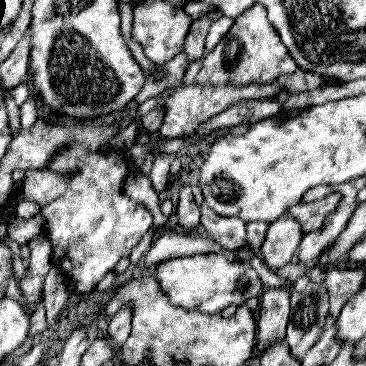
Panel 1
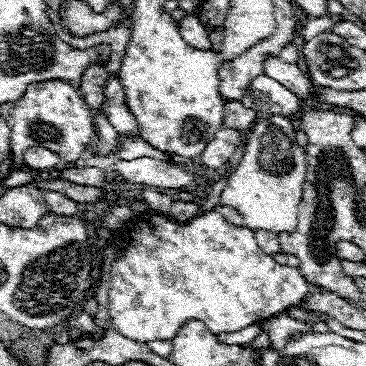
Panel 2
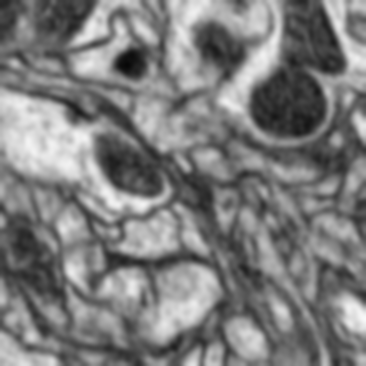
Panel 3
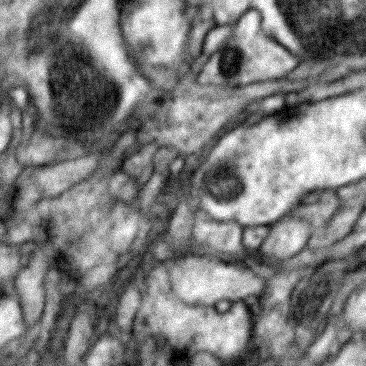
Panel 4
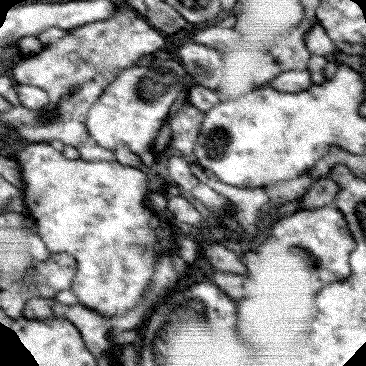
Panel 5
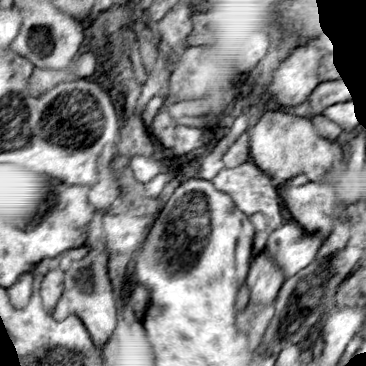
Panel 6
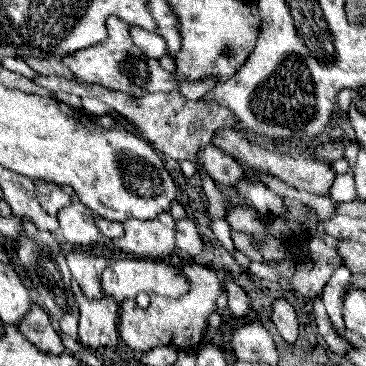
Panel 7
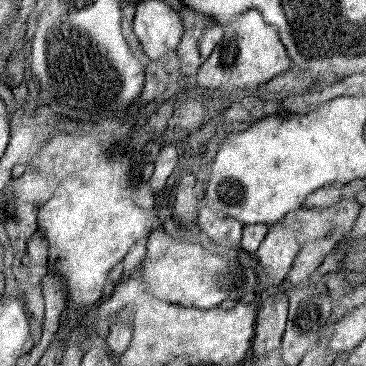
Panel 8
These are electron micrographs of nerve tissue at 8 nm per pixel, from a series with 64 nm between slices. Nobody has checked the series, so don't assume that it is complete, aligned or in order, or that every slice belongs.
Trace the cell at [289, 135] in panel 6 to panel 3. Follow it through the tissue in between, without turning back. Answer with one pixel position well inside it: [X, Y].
[185, 296]

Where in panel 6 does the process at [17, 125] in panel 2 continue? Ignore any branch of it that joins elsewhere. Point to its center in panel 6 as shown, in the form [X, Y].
[87, 292]

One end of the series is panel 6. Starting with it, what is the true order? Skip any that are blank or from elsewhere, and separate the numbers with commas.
6, 3, 7, 4, 1, 8, 5, 2

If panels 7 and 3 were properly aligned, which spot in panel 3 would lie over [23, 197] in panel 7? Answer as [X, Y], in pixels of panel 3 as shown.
[22, 209]

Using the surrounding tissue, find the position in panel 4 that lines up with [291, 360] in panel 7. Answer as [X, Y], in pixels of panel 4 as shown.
[76, 365]

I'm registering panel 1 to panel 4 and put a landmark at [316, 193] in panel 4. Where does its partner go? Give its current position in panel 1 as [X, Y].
[315, 189]

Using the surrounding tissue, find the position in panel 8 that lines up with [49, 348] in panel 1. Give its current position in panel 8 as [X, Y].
[49, 350]

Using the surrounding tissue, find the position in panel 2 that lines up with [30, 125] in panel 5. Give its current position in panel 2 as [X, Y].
[321, 269]

